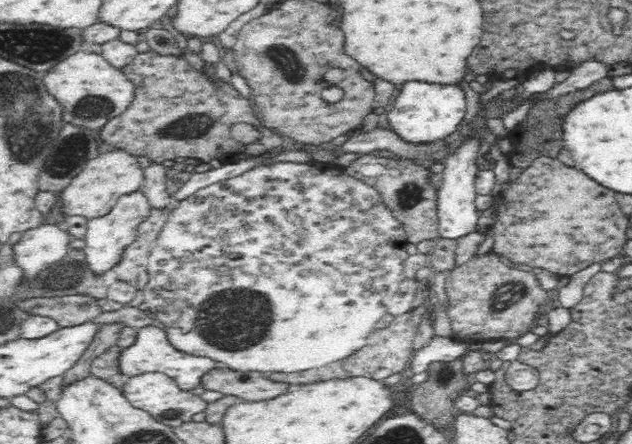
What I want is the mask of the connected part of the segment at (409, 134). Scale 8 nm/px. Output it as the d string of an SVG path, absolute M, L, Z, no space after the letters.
M405 81L391 99L393 109L387 113L390 126L402 138L412 142L445 139L464 120L466 100L464 91L449 82Z

